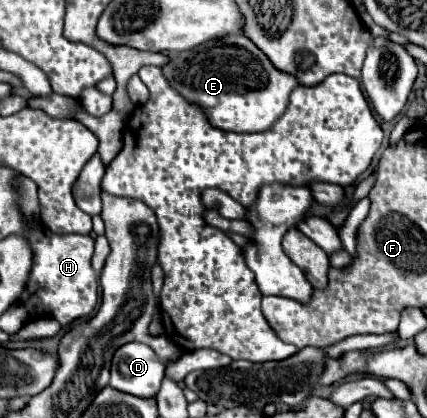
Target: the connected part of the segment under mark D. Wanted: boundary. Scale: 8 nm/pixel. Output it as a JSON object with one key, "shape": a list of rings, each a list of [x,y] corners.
{"shape":[[[129,342],[113,354],[109,386],[149,398],[157,394],[163,372],[165,362],[147,344]]]}

